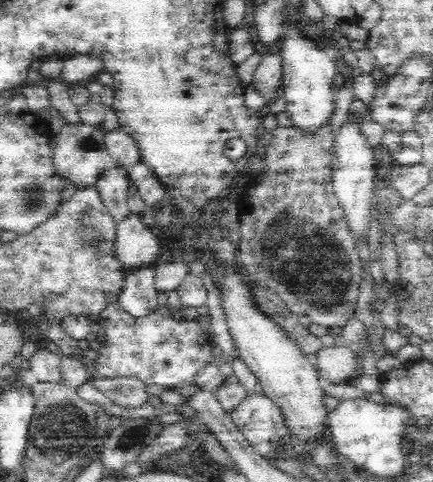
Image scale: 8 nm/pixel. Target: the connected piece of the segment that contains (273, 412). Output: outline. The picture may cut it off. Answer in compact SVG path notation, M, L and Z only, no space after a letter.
M252 393L244 398L244 402L229 414L231 420L240 432L244 434L248 444L254 447L254 451L263 457L270 457L279 445L279 441L287 434L287 427L285 424L285 414L282 409L270 400L266 395L261 393Z

